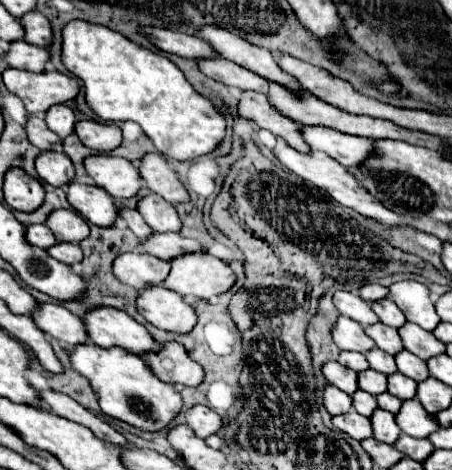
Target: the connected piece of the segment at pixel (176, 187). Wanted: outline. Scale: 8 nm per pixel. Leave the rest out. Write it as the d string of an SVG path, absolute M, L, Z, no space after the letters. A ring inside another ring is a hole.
M149 153L143 157L141 161L141 179L145 181L145 185L161 195L163 199L167 199L173 205L179 203L187 203L189 201L189 193L183 187L183 183L179 181L177 173L173 171L173 167L169 165L169 161L159 155L159 153Z

